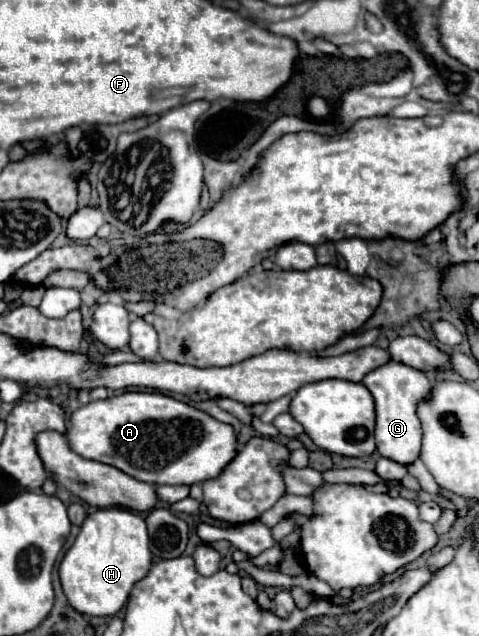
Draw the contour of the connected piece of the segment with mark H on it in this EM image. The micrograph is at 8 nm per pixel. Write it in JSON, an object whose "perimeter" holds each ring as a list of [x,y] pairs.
{"perimeter":[[[99,508],[81,524],[73,546],[65,552],[59,566],[59,578],[67,602],[85,616],[117,614],[137,580],[151,568],[149,534],[141,514],[125,508]]]}

